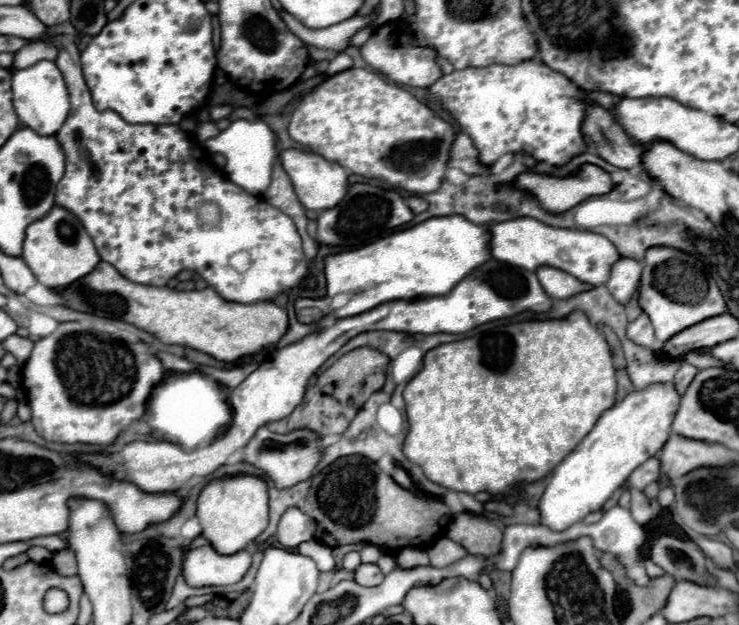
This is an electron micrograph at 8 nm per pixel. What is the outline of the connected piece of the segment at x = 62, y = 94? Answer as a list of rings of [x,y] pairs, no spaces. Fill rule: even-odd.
[[[41,60],[25,70],[13,70],[13,106],[19,122],[39,136],[55,136],[69,114],[69,96],[63,74],[51,60]]]

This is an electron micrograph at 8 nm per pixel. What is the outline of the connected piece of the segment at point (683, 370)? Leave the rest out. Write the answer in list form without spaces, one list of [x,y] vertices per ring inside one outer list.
[[[683,364],[683,366],[679,368],[679,372],[675,374],[675,378],[673,378],[673,386],[675,386],[675,390],[677,390],[679,394],[683,394],[683,392],[687,390],[687,386],[691,384],[691,380],[695,378],[695,374],[697,374],[697,368],[695,368],[695,366],[691,366],[691,364]]]

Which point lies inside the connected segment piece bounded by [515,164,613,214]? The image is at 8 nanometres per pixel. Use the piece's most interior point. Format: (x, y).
(555, 194)

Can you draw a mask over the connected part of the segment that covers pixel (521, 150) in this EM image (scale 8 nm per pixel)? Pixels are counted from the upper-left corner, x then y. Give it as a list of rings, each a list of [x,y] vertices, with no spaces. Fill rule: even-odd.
[[[541,58],[525,60],[523,64],[515,66],[491,64],[487,68],[453,70],[451,74],[441,76],[435,84],[427,88],[427,100],[445,108],[459,124],[461,132],[471,136],[479,152],[479,164],[483,164],[485,168],[491,168],[507,152],[533,156],[537,162],[547,162],[551,166],[565,166],[567,162],[571,162],[571,158],[589,150],[589,144],[585,142],[581,128],[587,116],[587,108],[597,104],[575,82],[545,66]]]

